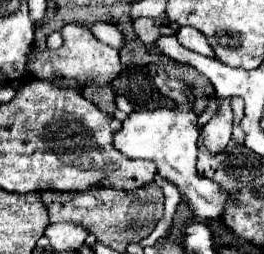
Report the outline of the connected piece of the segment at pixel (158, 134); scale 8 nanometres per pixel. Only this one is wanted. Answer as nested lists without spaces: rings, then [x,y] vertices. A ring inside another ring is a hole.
[[[176,107],[172,109],[156,109],[156,111],[132,111],[122,123],[122,129],[112,135],[114,147],[126,155],[128,159],[148,159],[158,167],[160,181],[172,183],[182,199],[192,207],[198,219],[218,219],[224,211],[224,203],[228,199],[226,191],[222,191],[210,179],[200,179],[196,173],[196,141],[198,129],[194,127],[196,113],[192,107]]]

